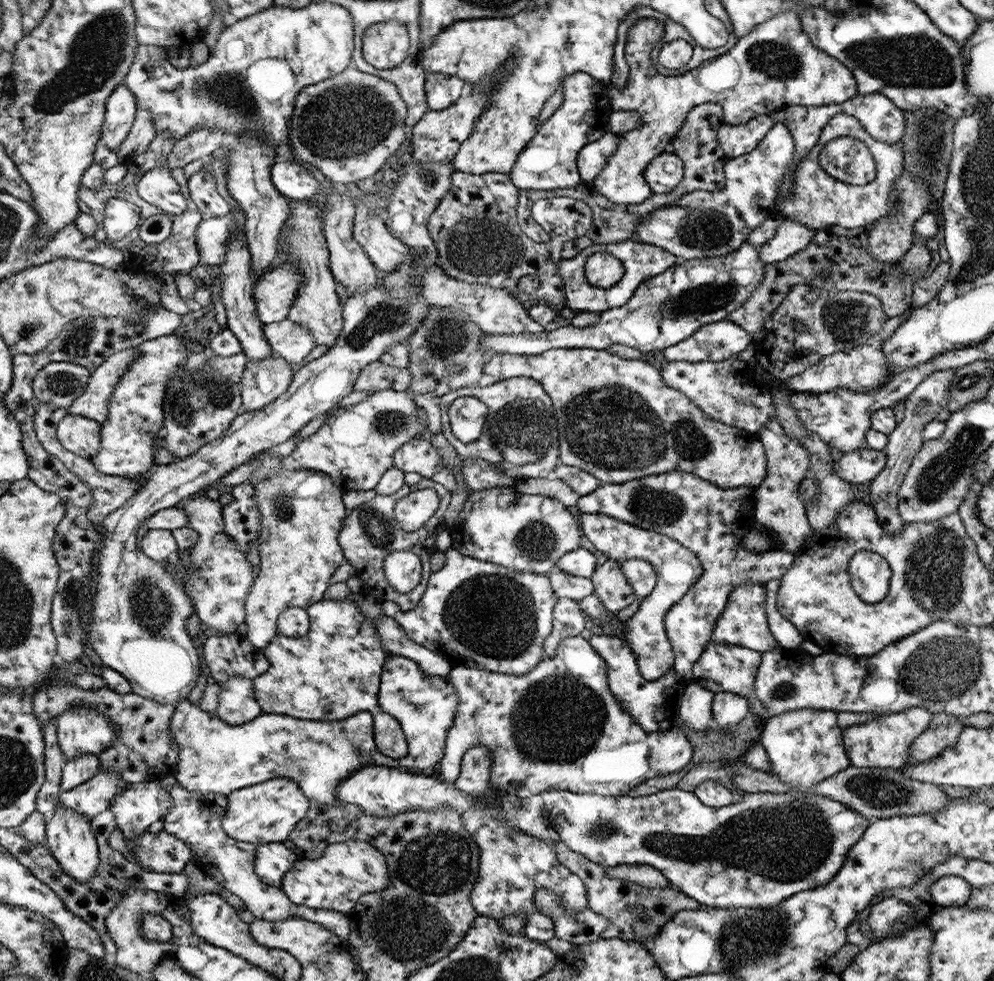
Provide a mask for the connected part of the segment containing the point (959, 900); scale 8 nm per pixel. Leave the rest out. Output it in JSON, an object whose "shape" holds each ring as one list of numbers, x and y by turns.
{"shape":[[943,876,931,886,931,895,939,909,964,905,971,891,970,883,959,876]]}

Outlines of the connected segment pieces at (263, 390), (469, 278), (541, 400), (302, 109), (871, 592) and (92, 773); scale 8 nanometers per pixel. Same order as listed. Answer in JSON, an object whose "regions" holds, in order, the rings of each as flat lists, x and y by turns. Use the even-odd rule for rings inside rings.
{"regions":[[[277,354,248,361,240,382,241,412,260,410,287,392,294,374,290,363]],[[456,170,451,176,449,193,429,218,428,229,436,244,437,264,456,281,505,288,524,302,525,307,539,302,552,304,559,310,566,300,564,282,558,276,561,246,552,248,550,241,538,242,521,229,517,218,519,189,509,174,468,174],[524,276,536,276,539,280,539,288,532,294,517,294,517,282]],[[510,378,482,388,474,385,449,392,441,398,440,412,443,435,462,459,474,457,492,461,517,482,530,478,547,479,561,464,554,407,542,385,533,378],[463,396,479,398,489,408,481,436,468,444,454,438,447,415,449,404]],[[351,65,341,74,334,75,325,81,306,86,298,93,293,117,290,122,290,144,295,160,303,160,313,164,326,178,334,184,343,186,348,182,358,182,374,176,382,164,394,156,394,152,404,144,406,132,405,122,409,110,401,92,394,83,378,78,372,74,365,74]],[[869,551,857,553,849,561,849,570,854,590,869,604,887,595,892,571,882,556]],[[96,754,82,755,67,762,65,766,63,792,74,790,78,786,92,780,102,769,100,756]]]}

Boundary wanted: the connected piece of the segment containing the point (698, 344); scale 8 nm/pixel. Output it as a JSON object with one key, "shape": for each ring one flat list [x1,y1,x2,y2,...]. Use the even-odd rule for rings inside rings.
{"shape":[[724,320,701,326,692,337,669,346,663,353,670,362,720,362,735,357,753,342,755,337,749,331]]}

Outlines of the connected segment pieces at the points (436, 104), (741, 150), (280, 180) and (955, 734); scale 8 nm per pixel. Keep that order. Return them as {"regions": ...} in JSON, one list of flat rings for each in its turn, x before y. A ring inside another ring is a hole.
{"regions":[[[429,73,425,76,425,94,431,110,444,110,460,99,466,87,464,80,443,73]],[[762,114,746,124,725,127,720,131,721,146,730,158,748,154,764,140,774,124,770,115]],[[284,161,274,163,271,179,279,192,288,199,306,201,321,192,317,178,300,163]],[[945,712,934,715,925,732,915,740,915,744,910,749,912,760,924,762,954,747,964,730,964,726,958,721,959,717]]]}

